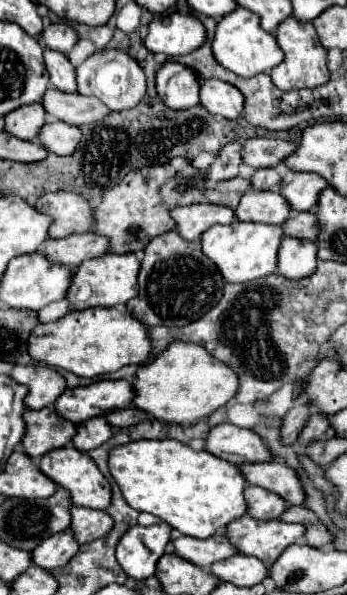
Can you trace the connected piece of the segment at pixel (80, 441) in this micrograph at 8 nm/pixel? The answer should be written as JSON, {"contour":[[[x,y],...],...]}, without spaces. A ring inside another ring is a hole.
{"contour":[[[90,418],[78,426],[72,438],[72,446],[80,452],[88,452],[104,444],[110,436],[112,436],[112,430],[104,418]]]}

